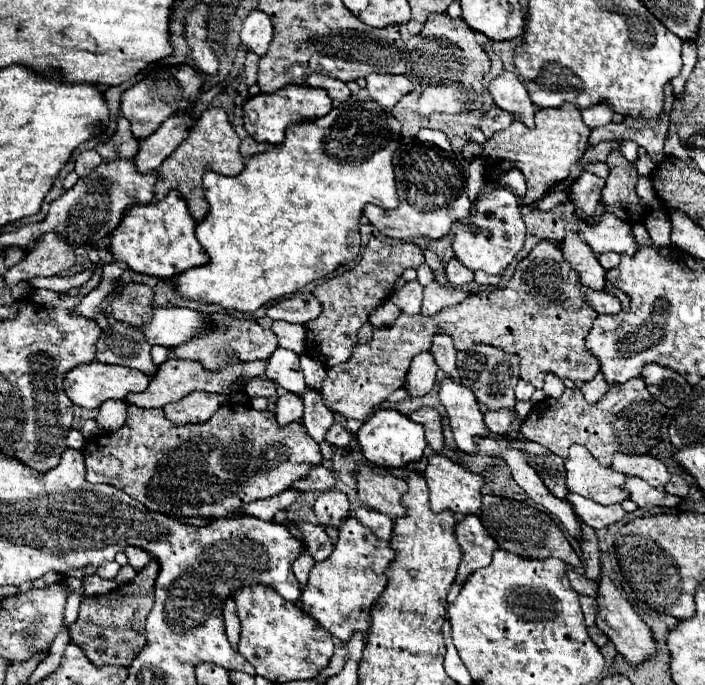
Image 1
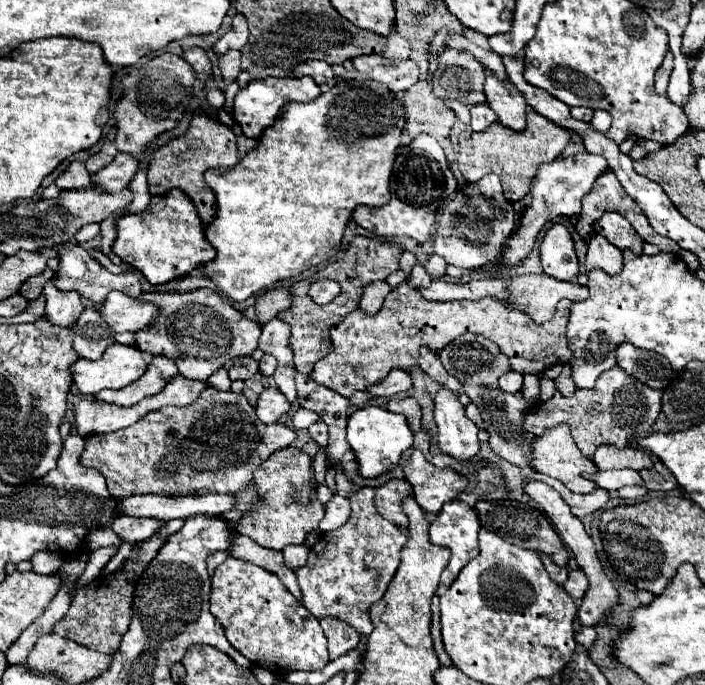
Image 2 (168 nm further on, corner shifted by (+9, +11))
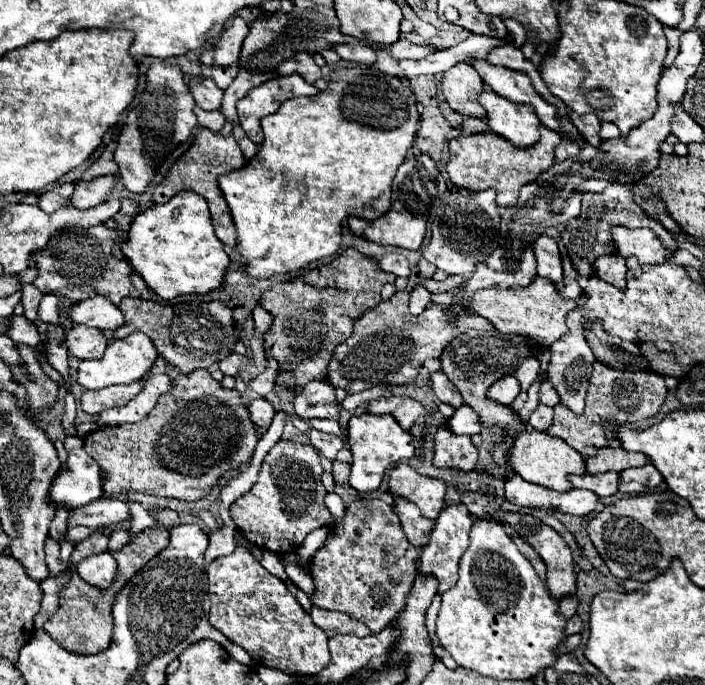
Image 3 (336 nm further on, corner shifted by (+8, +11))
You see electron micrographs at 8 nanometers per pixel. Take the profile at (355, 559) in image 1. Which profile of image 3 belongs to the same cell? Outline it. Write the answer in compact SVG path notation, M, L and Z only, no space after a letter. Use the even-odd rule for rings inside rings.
M380 499L354 501L348 505L340 525L334 525L334 529L330 531L326 539L326 545L316 553L310 565L310 575L314 577L314 583L316 583L316 593L312 595L312 603L322 609L346 613L362 621L364 625L368 625L372 633L380 633L404 609L408 591L416 579L418 557L420 557L420 551L414 545L410 545L410 541L404 537L396 511L390 505L386 505Z

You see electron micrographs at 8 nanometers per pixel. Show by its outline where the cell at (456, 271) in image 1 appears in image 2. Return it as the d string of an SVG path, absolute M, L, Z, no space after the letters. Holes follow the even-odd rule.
M431 255L429 261L425 263L425 269L427 269L427 273L429 273L433 279L443 279L443 277L445 277L447 263L445 263L445 259L439 257L439 255Z

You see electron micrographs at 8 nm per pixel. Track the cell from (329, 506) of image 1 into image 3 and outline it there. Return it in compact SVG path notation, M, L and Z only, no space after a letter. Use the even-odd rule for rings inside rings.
M310 381L304 391L294 397L294 409L301 419L338 419L340 409L334 387L328 381Z

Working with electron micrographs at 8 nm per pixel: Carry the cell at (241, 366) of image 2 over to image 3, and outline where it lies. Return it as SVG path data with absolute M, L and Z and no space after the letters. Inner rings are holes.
M230 353L226 359L220 361L220 371L222 371L224 375L232 375L232 377L234 377L238 371L246 369L246 367L250 367L250 361L248 361L244 355L238 355L238 353Z

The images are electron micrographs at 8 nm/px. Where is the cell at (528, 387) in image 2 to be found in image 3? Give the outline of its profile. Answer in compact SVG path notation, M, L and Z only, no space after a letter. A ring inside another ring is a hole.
M530 357L530 359L526 359L526 361L514 371L514 377L520 381L522 391L528 391L528 387L530 387L532 381L536 379L536 375L538 375L538 367L540 367L538 359L536 359L536 357Z

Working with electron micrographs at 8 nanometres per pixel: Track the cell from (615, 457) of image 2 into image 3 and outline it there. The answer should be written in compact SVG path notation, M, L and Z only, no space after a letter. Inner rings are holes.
M604 447L600 449L594 457L586 457L586 473L596 475L596 473L606 473L606 471L624 471L630 467L642 467L650 459L644 453L634 453L626 451L622 447Z

